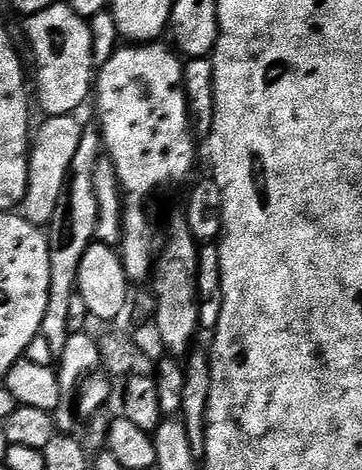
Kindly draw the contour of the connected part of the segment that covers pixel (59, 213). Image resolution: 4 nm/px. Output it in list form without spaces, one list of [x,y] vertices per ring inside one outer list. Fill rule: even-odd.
[[[83,129],[80,136],[80,148],[76,148],[76,156],[72,156],[72,168],[68,172],[66,192],[62,196],[62,204],[56,208],[56,216],[52,216],[48,227],[50,239],[50,287],[48,288],[48,312],[44,314],[41,337],[48,340],[48,348],[59,356],[70,336],[70,309],[72,300],[78,289],[78,273],[80,260],[84,260],[84,252],[98,236],[98,201],[96,200],[96,164],[104,157],[102,135],[97,129]]]

